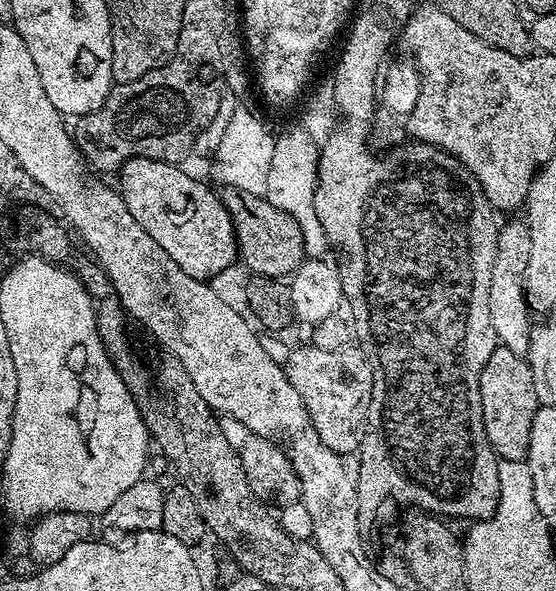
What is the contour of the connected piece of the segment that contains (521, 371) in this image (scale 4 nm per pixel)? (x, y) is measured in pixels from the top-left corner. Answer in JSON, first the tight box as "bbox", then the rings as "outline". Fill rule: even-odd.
{"bbox":[480,347,540,461],"outline":[[[497,347],[494,355],[486,359],[480,376],[482,395],[482,423],[486,427],[486,439],[494,447],[501,461],[524,461],[530,447],[530,427],[540,400],[534,391],[534,375],[527,360],[521,354]]]}

